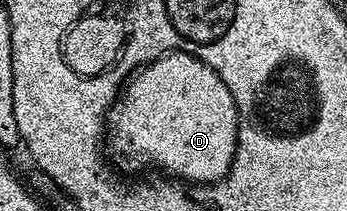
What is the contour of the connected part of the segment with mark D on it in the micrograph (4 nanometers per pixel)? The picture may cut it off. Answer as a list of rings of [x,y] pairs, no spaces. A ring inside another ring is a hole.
[[[165,53],[132,74],[112,107],[108,131],[117,159],[130,167],[152,164],[191,184],[215,184],[228,174],[236,154],[239,112],[230,87],[202,59],[192,53]]]

